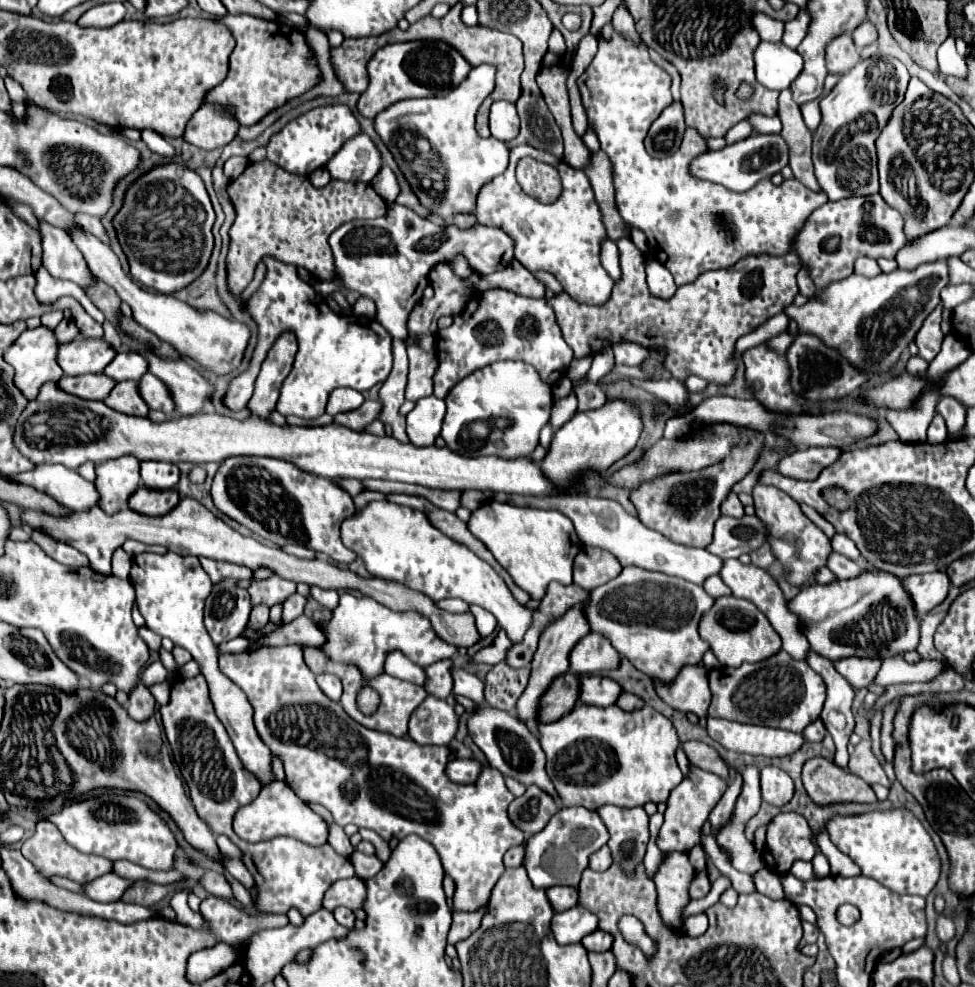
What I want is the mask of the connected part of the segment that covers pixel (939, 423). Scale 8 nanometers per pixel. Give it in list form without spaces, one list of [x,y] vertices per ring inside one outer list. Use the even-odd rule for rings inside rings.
[[[935,413],[929,429],[927,429],[927,441],[929,443],[941,443],[947,439],[947,427],[943,427],[943,417]]]

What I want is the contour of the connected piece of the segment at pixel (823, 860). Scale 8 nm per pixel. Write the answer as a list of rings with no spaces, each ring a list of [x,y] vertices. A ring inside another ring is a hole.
[[[817,853],[817,855],[811,859],[811,863],[813,863],[813,869],[815,869],[815,877],[817,877],[817,879],[819,879],[819,877],[827,877],[827,875],[831,873],[829,861],[827,861],[827,857],[825,857],[823,853]]]

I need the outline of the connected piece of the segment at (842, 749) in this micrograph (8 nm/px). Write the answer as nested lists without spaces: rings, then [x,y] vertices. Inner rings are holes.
[[[809,651],[807,663],[811,669],[815,669],[825,685],[827,685],[827,701],[823,705],[821,711],[821,719],[823,725],[827,727],[829,735],[833,737],[835,745],[837,745],[837,753],[833,757],[835,765],[839,767],[847,767],[849,763],[849,753],[847,753],[847,743],[849,743],[849,735],[853,733],[853,713],[851,713],[851,703],[855,697],[853,687],[835,671],[833,661]]]

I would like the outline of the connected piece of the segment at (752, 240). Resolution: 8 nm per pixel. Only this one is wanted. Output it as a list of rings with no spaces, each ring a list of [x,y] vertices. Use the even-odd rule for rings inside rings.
[[[605,25],[599,33],[599,51],[593,57],[591,65],[579,77],[577,85],[581,91],[581,101],[587,113],[587,125],[595,131],[601,149],[607,153],[613,169],[613,187],[615,187],[615,203],[623,221],[633,227],[639,227],[647,235],[649,251],[671,271],[675,285],[687,285],[695,281],[701,273],[711,269],[727,269],[735,265],[739,259],[747,255],[785,255],[791,251],[791,239],[795,231],[805,223],[805,219],[813,213],[813,209],[827,203],[825,191],[811,191],[803,187],[797,179],[787,179],[781,185],[773,185],[769,179],[757,183],[751,191],[735,193],[725,189],[723,185],[715,185],[711,181],[701,181],[689,175],[689,163],[699,153],[707,151],[703,137],[693,128],[686,128],[679,151],[669,159],[653,159],[645,151],[644,139],[648,130],[660,113],[672,102],[669,91],[671,77],[657,67],[645,47],[635,47],[627,39],[623,39],[611,25]],[[603,31],[611,31],[609,37]]]

